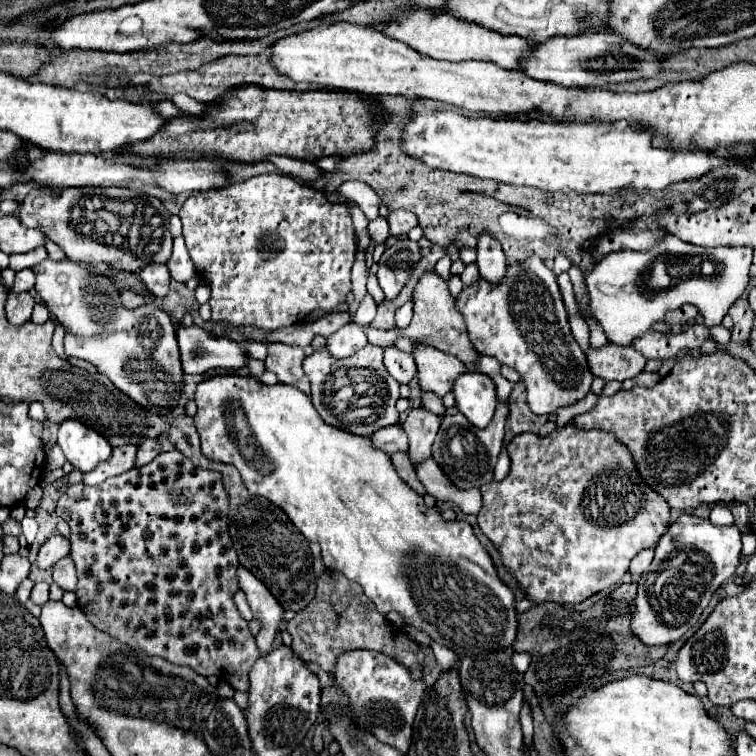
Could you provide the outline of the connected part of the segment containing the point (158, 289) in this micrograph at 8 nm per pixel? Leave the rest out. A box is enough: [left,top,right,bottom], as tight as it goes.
[139,263,169,299]

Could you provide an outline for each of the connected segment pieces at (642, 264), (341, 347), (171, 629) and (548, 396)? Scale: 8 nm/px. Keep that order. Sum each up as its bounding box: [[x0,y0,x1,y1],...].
[[587,235,753,345],[325,323,369,359],[57,449,259,691],[455,255,593,415]]

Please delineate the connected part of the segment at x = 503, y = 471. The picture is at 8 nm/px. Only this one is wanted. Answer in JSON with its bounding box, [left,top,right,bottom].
[495,447,509,479]

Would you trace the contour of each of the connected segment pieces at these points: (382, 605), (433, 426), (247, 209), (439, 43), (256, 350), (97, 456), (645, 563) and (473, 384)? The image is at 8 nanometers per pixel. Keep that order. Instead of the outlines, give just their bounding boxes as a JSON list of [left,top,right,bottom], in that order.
[[193,375,517,657],[403,407,441,467],[179,173,357,331],[379,5,535,69],[243,341,267,359],[57,419,113,473],[629,547,653,581],[453,371,497,429]]

